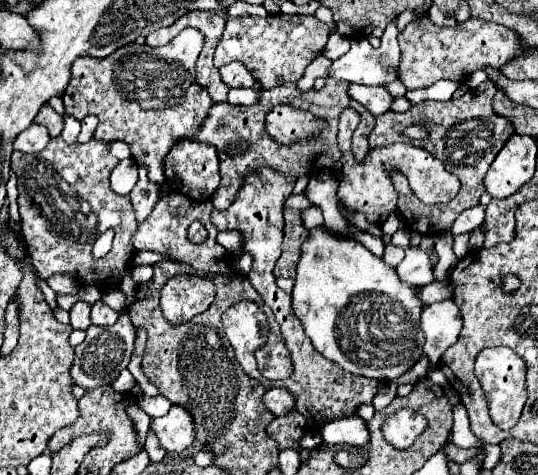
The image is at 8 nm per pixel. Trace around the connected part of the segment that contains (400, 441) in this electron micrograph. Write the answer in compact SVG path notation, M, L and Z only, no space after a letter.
M398 409L394 415L390 415L384 425L382 425L382 433L384 439L396 447L396 449L408 449L416 437L426 431L428 421L422 413L414 411L414 409Z

